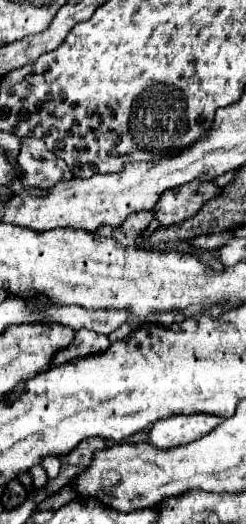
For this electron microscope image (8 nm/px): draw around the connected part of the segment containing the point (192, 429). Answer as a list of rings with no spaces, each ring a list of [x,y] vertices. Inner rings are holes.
[[[173,415],[157,421],[149,431],[149,443],[161,449],[179,447],[199,439],[221,423],[215,415]]]

